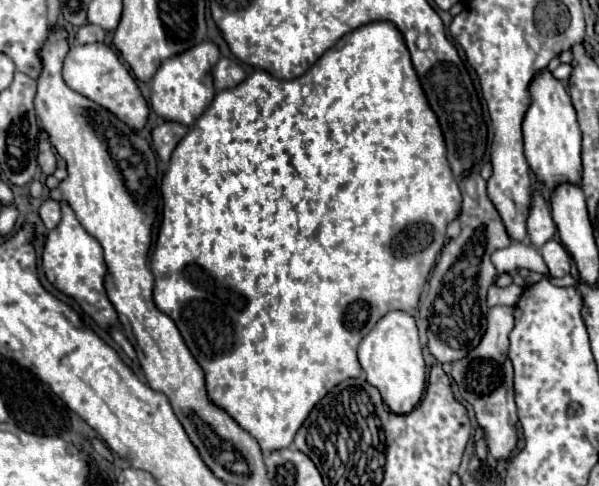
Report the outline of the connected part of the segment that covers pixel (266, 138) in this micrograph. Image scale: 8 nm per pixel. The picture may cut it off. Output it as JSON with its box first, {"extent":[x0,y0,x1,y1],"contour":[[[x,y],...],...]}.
{"extent":[152,22,462,454],"contour":[[[372,22],[356,28],[340,38],[306,74],[294,80],[278,80],[264,70],[256,70],[242,84],[220,90],[210,108],[194,122],[172,152],[168,172],[162,180],[162,198],[164,220],[152,254],[152,274],[156,280],[154,302],[176,322],[186,346],[206,372],[210,400],[248,430],[264,454],[288,448],[316,402],[336,384],[362,374],[356,358],[358,344],[384,314],[392,310],[410,312],[418,306],[430,268],[444,246],[446,226],[458,218],[462,204],[460,188],[446,160],[440,122],[432,108],[428,108],[428,98],[412,68],[404,36],[392,22]]]}

